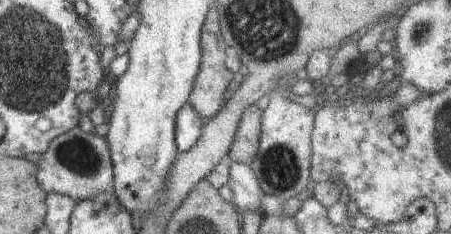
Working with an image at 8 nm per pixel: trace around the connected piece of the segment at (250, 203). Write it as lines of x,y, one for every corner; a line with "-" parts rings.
234,161
228,162
229,179
227,184
233,192
232,203
236,206
236,210
240,213
243,210
259,210
264,218
264,212
260,206
260,197
264,192
256,178
256,172
248,165

